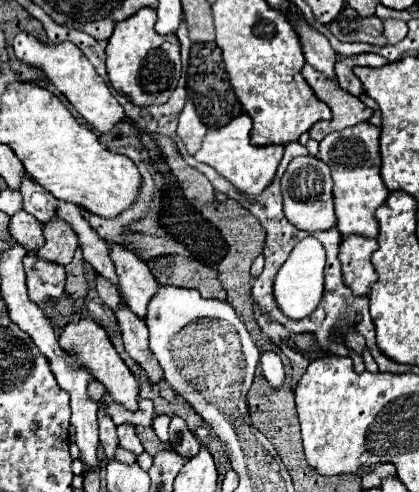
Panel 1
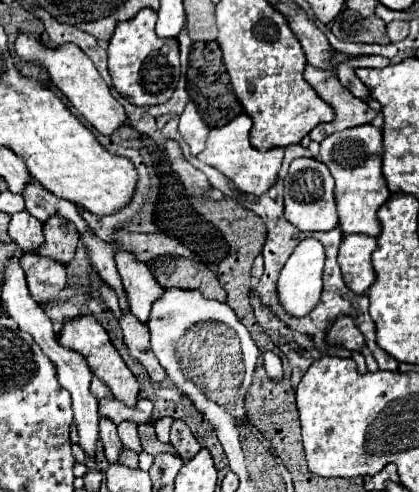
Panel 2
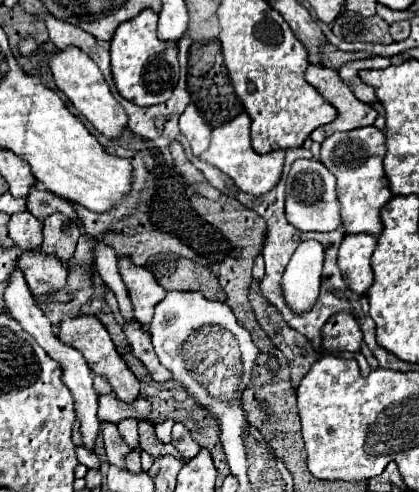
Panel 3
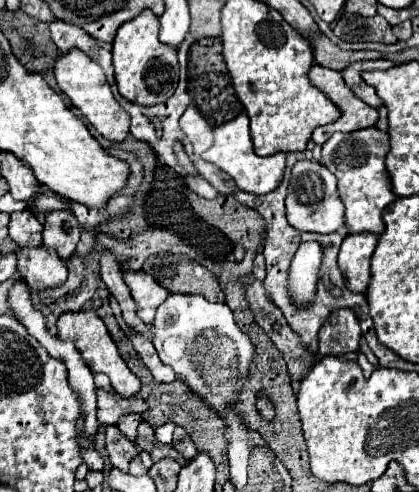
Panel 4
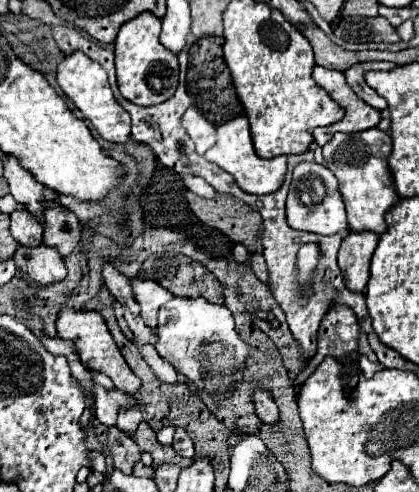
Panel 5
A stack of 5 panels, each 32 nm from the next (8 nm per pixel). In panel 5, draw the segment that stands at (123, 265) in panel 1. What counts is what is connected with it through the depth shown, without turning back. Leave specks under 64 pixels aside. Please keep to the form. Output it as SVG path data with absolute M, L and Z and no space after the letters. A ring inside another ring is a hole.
M142 276L128 278L128 282L132 284L136 302L140 304L142 320L150 328L154 328L156 326L156 312L160 310L160 306L164 302L168 302L172 298L172 294L166 288L160 288L160 284L156 284L154 280L142 280Z

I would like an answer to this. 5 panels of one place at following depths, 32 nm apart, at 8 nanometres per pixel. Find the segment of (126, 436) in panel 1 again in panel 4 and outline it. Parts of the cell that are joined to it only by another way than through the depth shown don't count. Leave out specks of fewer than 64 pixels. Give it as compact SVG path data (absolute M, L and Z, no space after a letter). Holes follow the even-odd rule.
M130 414L130 416L122 416L116 426L124 436L128 436L128 440L132 440L136 444L136 428L138 428L140 420L142 418L138 414Z

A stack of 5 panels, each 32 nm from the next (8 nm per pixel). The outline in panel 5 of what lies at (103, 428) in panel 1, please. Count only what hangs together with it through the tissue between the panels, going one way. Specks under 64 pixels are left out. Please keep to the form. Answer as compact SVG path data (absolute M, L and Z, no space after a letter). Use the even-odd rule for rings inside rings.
M116 426L108 430L108 452L114 466L126 474L132 474L134 462L138 462L142 454L140 446L128 434L122 434Z

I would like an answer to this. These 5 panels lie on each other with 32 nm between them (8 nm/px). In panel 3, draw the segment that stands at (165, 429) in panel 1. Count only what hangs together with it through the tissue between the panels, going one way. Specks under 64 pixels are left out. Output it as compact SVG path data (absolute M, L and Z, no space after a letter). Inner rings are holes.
M167 419L164 422L155 425L156 436L162 437L166 444L171 442L171 432L174 423L175 422L172 419Z

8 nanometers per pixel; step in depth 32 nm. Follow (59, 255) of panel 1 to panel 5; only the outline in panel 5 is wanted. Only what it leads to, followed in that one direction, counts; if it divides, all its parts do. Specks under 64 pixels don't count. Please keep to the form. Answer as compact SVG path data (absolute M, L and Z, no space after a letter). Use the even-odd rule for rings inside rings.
M48 208L44 212L44 244L60 252L62 258L72 254L80 242L82 226L68 208Z

